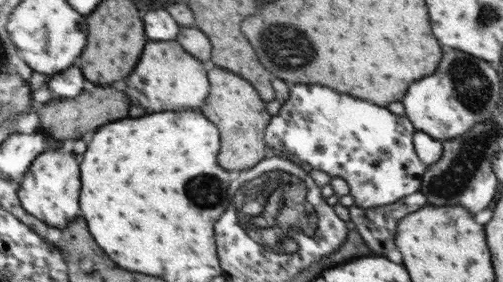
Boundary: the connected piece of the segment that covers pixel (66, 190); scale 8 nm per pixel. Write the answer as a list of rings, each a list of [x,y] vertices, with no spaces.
[[[51,148],[42,152],[32,163],[19,189],[19,199],[29,214],[43,219],[56,233],[72,223],[80,213],[80,163],[74,153]]]

